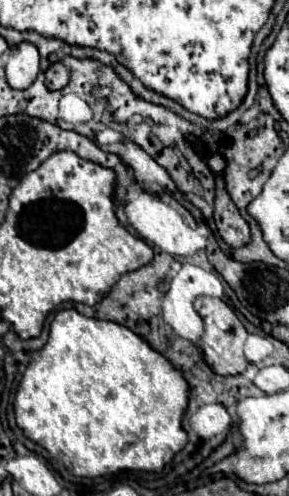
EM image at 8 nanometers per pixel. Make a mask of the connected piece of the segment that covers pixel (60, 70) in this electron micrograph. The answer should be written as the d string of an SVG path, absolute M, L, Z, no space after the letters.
M60 61L50 65L50 69L46 71L46 85L48 85L48 89L56 91L56 89L66 87L68 79L70 79L70 71Z

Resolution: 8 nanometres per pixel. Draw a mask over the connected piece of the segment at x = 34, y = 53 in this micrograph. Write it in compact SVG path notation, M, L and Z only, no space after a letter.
M22 41L10 49L6 61L6 79L10 87L14 89L30 87L38 71L40 71L40 55L32 43Z

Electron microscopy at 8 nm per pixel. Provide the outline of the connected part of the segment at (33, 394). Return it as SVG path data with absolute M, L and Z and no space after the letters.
M62 309L56 313L52 325L50 325L50 337L48 343L38 351L30 352L31 360L24 371L22 383L20 383L20 395L16 393L14 401L14 413L16 413L16 423L24 431L24 435L38 445L42 445L54 461L62 463L72 475L76 477L102 477L102 475L112 475L118 471L148 471L148 473L160 473L176 453L184 449L188 443L188 435L182 429L182 417L184 411L188 409L188 395L190 395L190 385L180 369L176 369L162 353L152 349L140 335L130 331L124 325L118 325L114 321L102 321L94 317L84 317L76 309Z

